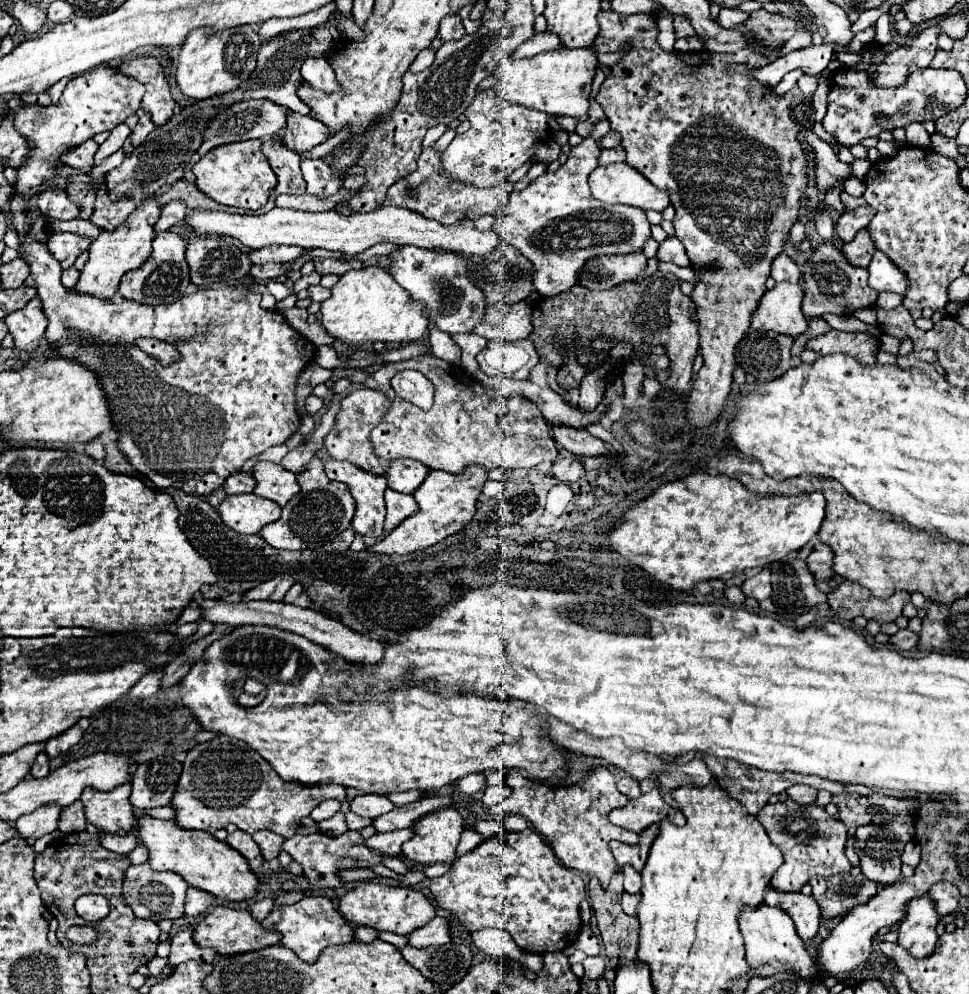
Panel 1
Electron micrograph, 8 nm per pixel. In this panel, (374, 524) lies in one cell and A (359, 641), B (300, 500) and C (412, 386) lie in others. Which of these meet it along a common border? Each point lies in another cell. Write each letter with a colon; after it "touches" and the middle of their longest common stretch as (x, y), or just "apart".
A: apart
B: touches (346, 487)
C: apart

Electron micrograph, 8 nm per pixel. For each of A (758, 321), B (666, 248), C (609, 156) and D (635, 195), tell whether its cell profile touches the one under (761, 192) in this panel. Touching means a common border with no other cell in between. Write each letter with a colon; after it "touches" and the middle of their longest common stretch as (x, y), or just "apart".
A: touches (755, 309)
B: touches (684, 249)
C: touches (624, 151)
D: touches (648, 180)

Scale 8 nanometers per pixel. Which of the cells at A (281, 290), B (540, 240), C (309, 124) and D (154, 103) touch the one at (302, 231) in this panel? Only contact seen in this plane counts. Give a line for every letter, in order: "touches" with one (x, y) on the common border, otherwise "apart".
A: apart
B: touches (496, 235)
C: apart
D: apart

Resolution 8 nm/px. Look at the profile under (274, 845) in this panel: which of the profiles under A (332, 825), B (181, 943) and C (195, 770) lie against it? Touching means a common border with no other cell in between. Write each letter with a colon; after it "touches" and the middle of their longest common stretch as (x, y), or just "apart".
A: apart
B: apart
C: touches (270, 831)

